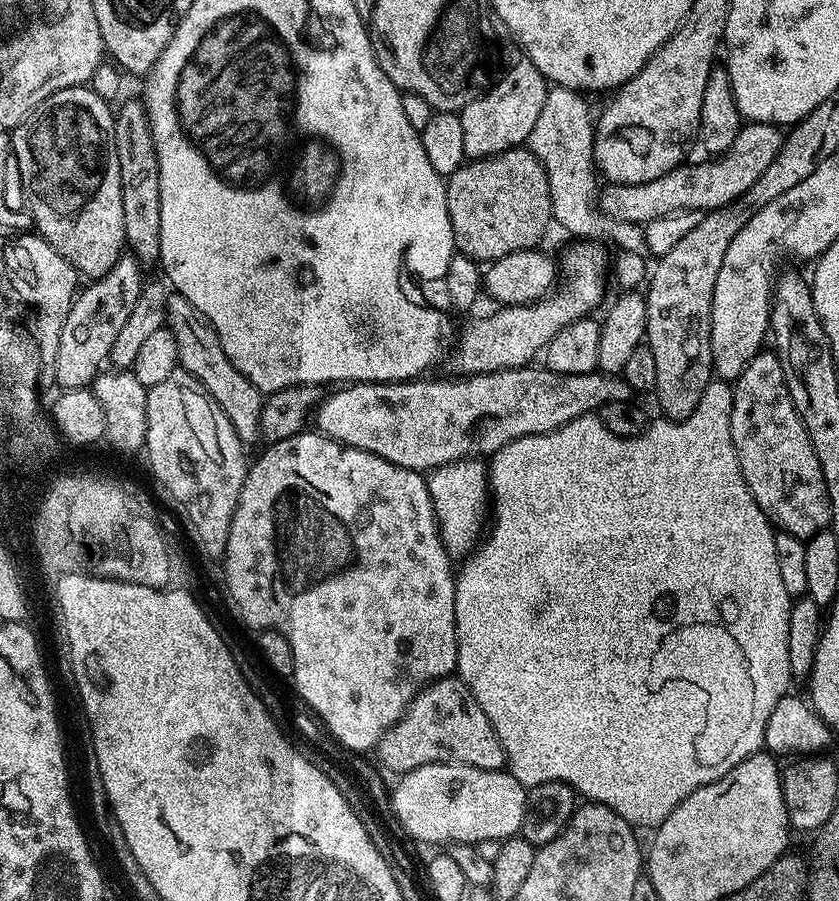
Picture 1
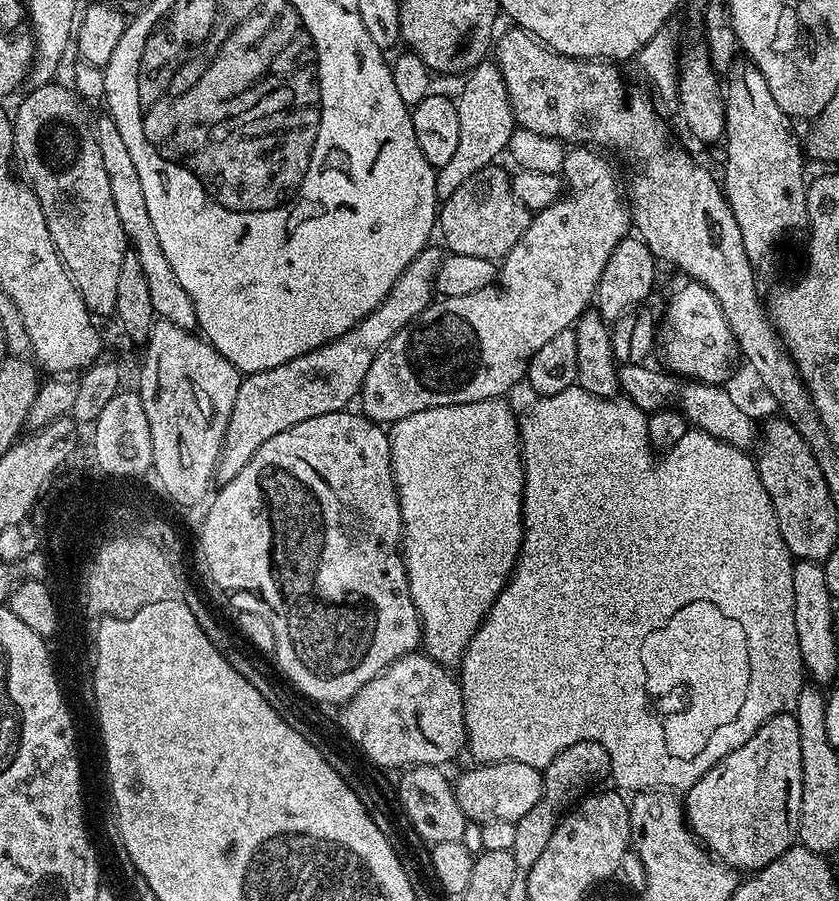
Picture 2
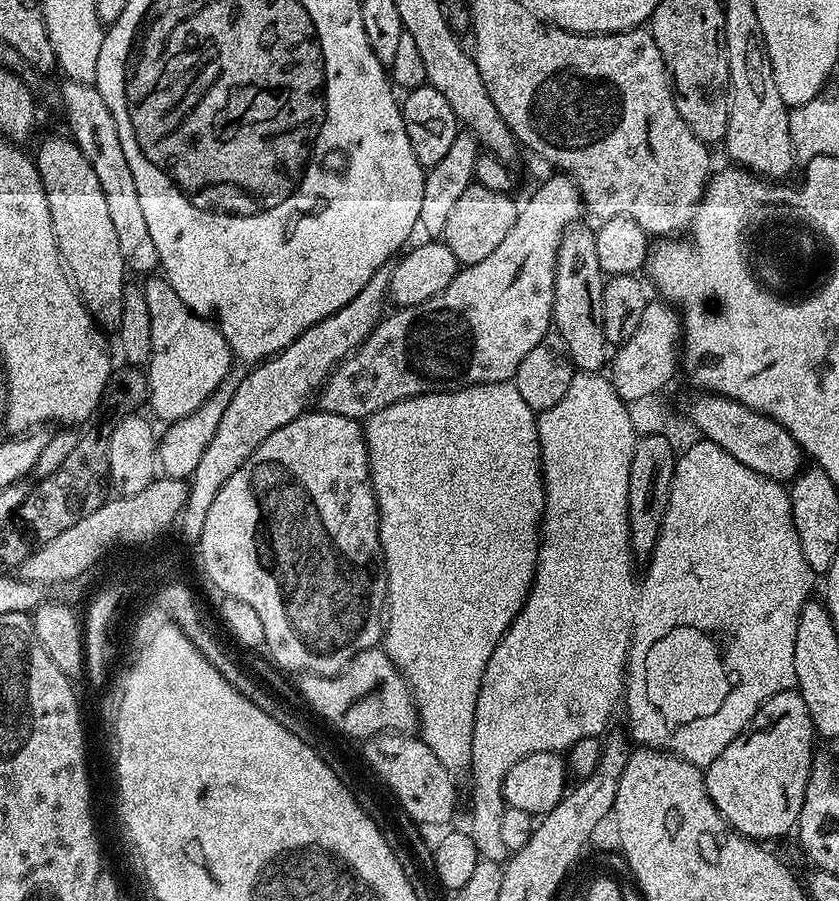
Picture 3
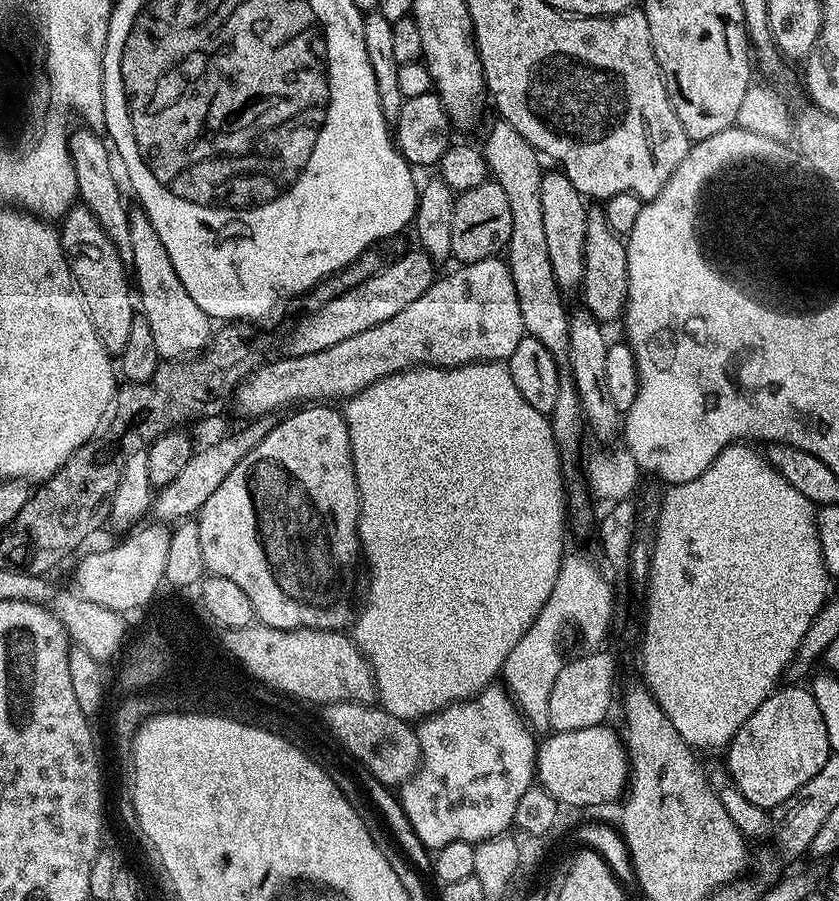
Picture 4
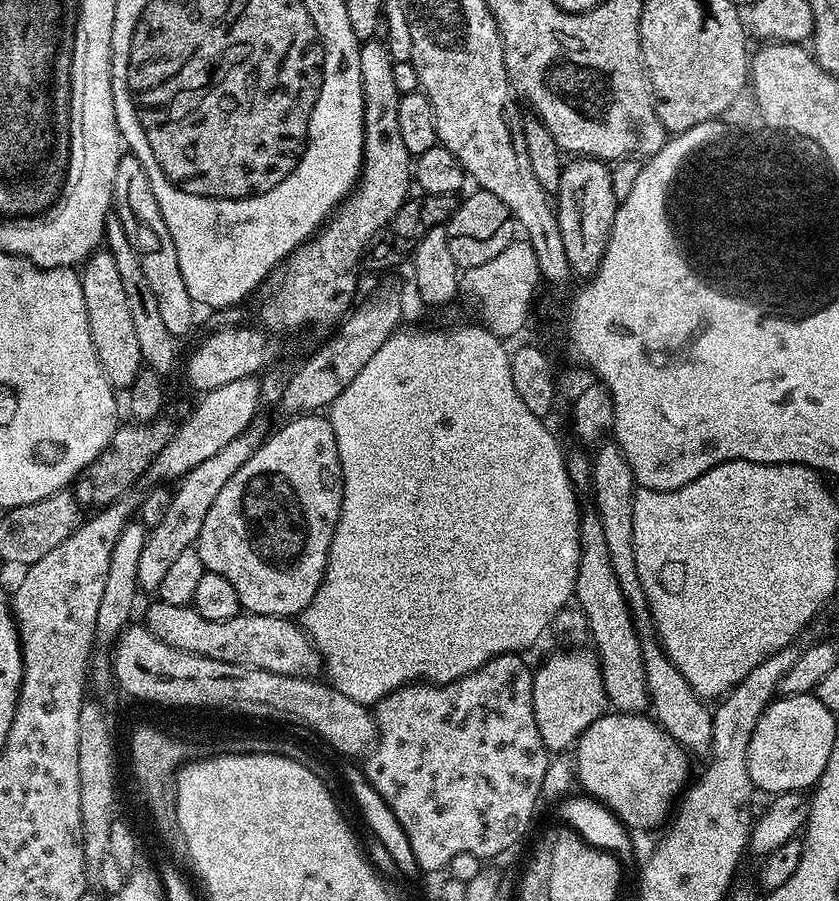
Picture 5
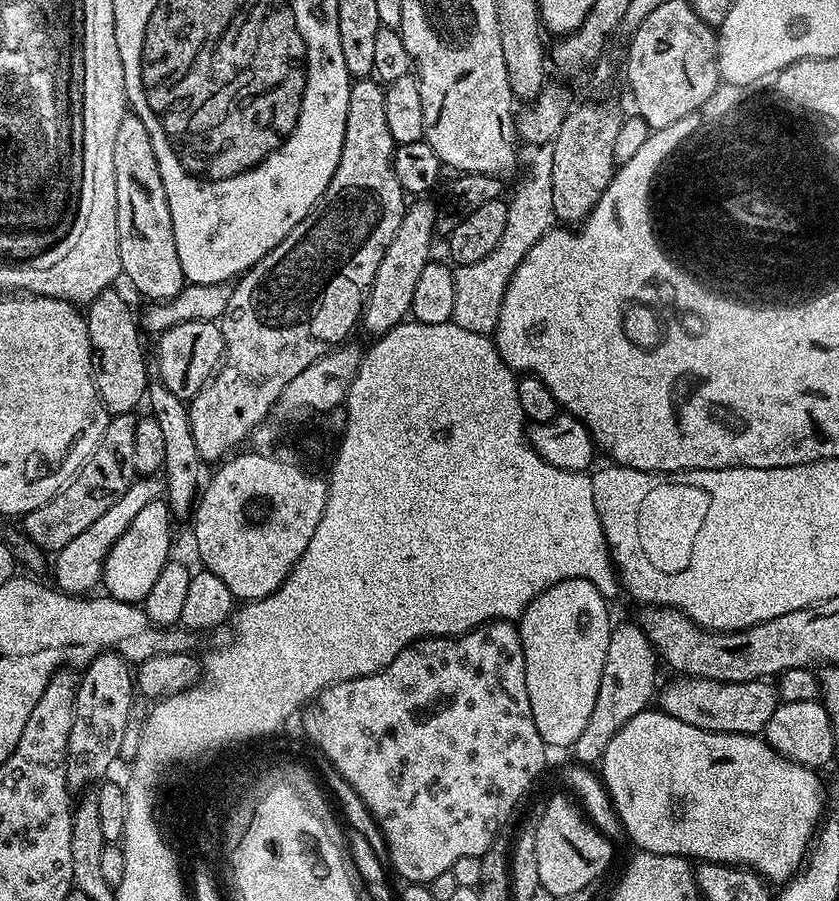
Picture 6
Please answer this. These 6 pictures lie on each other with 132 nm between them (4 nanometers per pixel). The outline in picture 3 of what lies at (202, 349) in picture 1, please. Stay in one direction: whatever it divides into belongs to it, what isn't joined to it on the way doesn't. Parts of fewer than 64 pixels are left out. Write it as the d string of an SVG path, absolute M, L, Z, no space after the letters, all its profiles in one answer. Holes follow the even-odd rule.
M69 79L63 83L60 88L60 104L64 107L64 120L69 128L67 131L90 166L94 166L94 174L102 185L102 194L106 198L106 207L118 237L118 246L122 250L124 267L129 273L155 273L152 271L160 268L160 255L154 246L154 237L146 227L146 217L138 198L138 185L134 183L134 174L126 163L126 153L122 150L122 141L118 139L118 126L114 126L114 114L110 114L110 106L106 106L95 83L81 84Z

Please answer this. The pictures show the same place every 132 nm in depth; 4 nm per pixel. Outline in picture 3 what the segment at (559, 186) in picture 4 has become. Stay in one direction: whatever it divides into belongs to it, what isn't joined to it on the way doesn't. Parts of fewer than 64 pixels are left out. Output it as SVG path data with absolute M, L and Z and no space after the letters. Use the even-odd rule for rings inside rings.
M584 222L577 223L564 233L556 255L554 274L554 330L566 342L572 355L573 369L582 372L600 372L609 363L610 345L606 330L602 330L602 290L605 282L602 266L598 266L598 246L595 231Z

